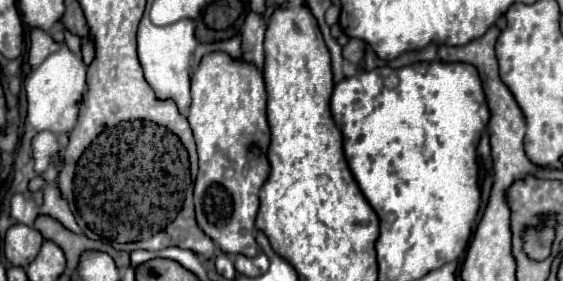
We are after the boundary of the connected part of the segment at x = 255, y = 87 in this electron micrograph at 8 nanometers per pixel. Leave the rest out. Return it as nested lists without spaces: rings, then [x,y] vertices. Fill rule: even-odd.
[[[213,52],[203,56],[199,68],[191,78],[191,98],[193,104],[189,108],[189,124],[197,142],[199,152],[199,174],[195,180],[195,214],[199,228],[225,252],[225,254],[245,254],[255,256],[259,246],[253,236],[255,214],[259,208],[259,190],[269,176],[269,126],[265,116],[265,82],[261,72],[247,62],[239,62],[229,58],[227,54]]]

